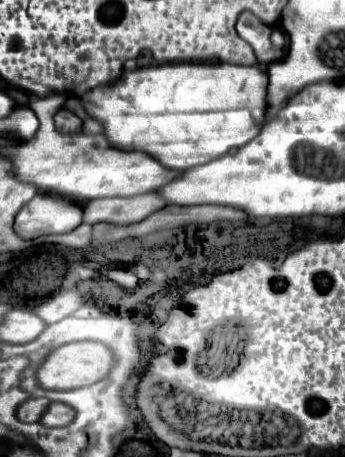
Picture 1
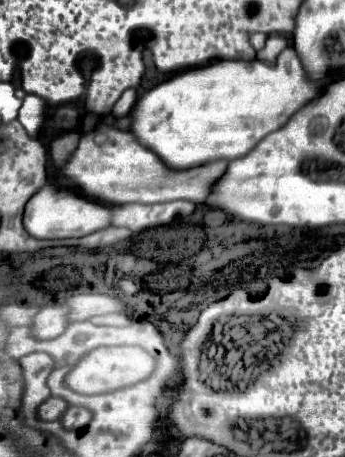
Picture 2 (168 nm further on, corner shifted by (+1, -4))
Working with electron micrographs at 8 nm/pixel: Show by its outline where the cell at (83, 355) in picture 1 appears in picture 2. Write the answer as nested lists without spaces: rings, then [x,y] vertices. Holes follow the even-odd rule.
[[[132,345],[130,347],[100,347],[90,351],[90,355],[84,355],[74,365],[74,369],[66,377],[66,383],[70,389],[78,393],[88,393],[88,395],[108,393],[108,391],[130,387],[148,379],[154,373],[154,369],[156,369],[156,361],[142,347],[132,347]]]

